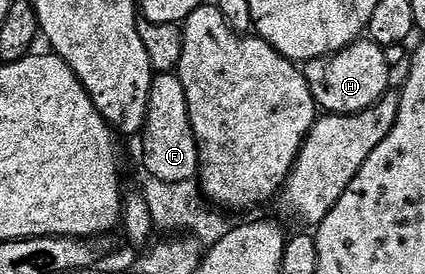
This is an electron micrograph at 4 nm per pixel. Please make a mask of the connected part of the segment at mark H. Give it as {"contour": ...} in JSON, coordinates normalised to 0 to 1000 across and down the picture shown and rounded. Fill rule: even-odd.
{"contour":[[[847,135],[784,201],[725,223],[711,263],[744,394],[784,420],[838,420],[868,398],[922,314],[911,201],[913,190],[871,139]]]}

